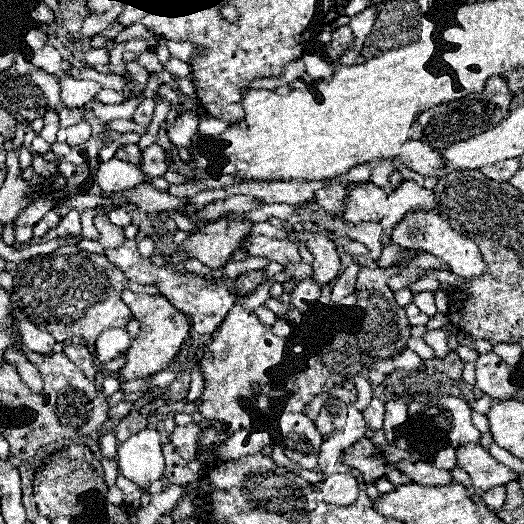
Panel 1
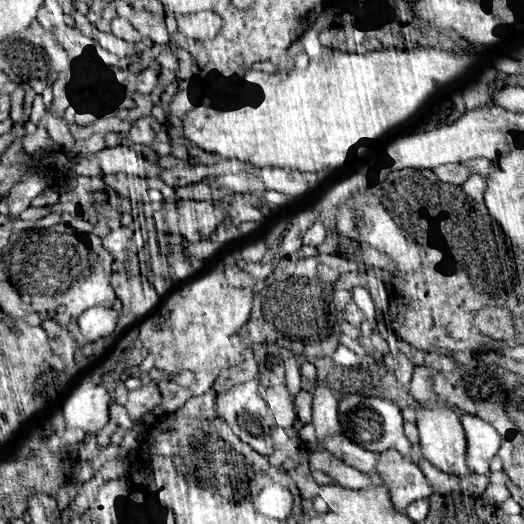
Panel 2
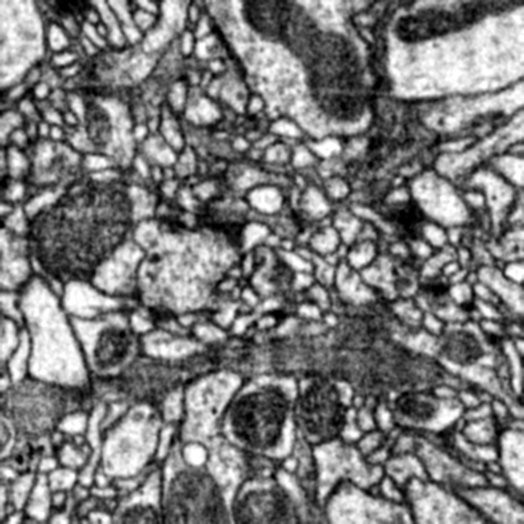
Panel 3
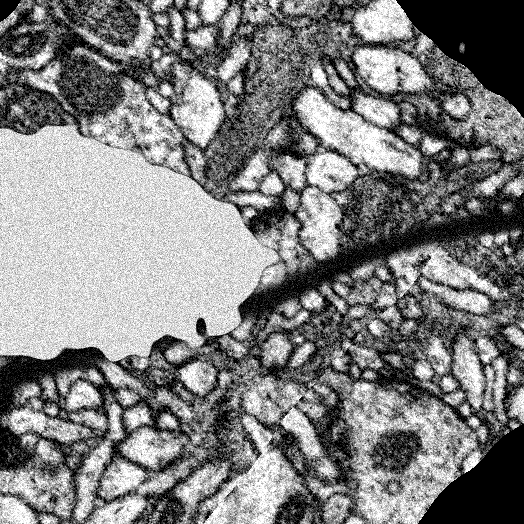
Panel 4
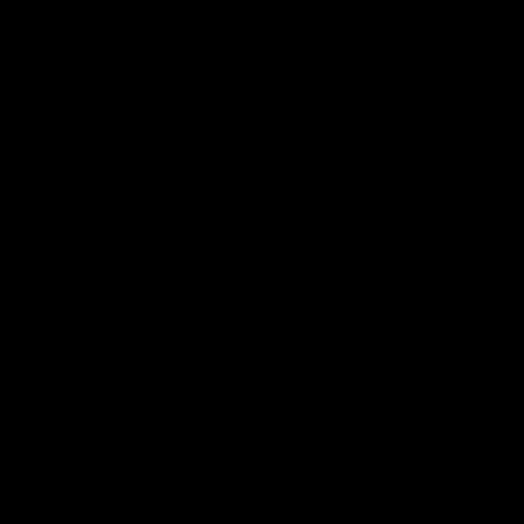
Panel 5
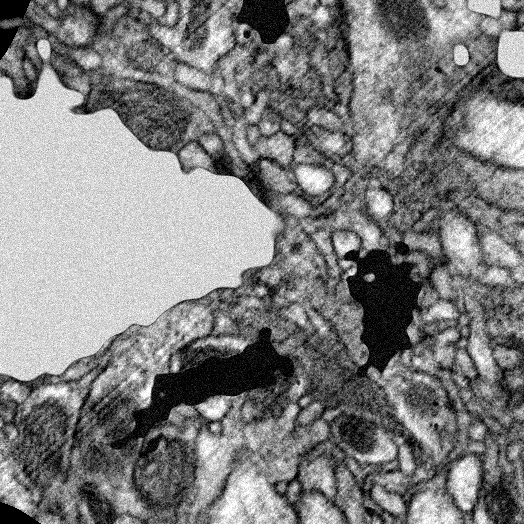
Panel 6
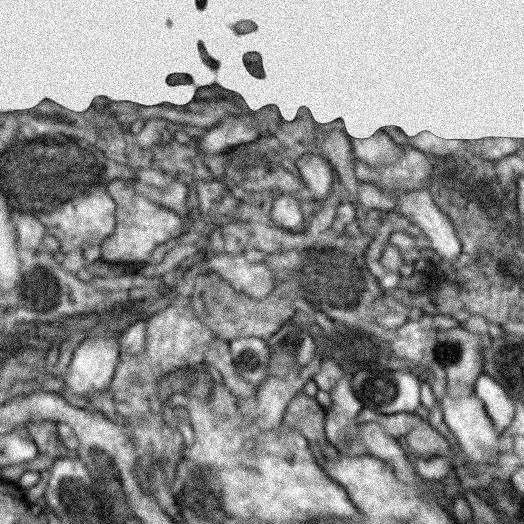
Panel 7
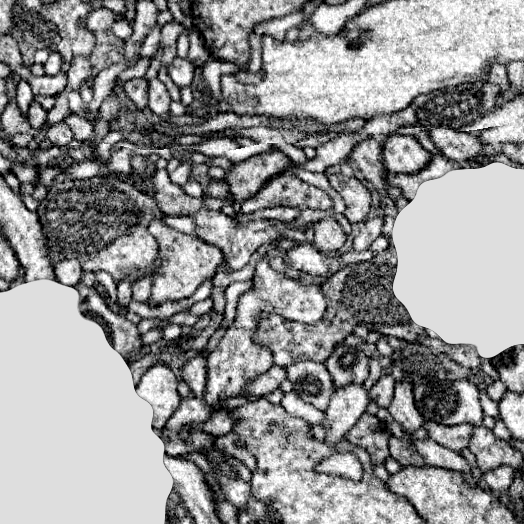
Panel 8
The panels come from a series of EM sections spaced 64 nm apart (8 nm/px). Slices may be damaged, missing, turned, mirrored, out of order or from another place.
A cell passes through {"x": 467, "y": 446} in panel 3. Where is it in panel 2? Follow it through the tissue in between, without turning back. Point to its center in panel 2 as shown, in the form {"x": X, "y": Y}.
{"x": 406, "y": 481}

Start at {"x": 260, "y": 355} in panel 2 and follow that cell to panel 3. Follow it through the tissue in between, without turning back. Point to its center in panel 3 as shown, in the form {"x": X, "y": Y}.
{"x": 320, "y": 409}

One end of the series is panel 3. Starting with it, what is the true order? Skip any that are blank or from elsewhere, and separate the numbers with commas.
3, 6, 4, 7, 8, 1, 2

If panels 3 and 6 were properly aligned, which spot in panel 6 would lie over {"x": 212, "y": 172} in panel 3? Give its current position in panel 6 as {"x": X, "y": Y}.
{"x": 276, "y": 132}

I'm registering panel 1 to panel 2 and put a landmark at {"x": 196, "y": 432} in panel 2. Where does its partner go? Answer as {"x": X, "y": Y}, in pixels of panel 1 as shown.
{"x": 249, "y": 459}

